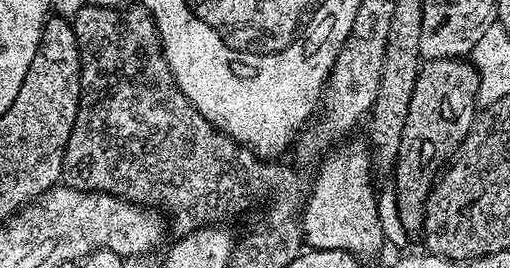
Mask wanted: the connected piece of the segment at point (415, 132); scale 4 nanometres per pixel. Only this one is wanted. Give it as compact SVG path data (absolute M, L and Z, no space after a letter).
M466 57L428 59L418 70L416 89L412 93L412 105L408 105L408 121L404 121L404 137L400 137L400 153L392 176L398 223L410 235L422 235L428 197L439 175L474 130L479 85L478 71Z

